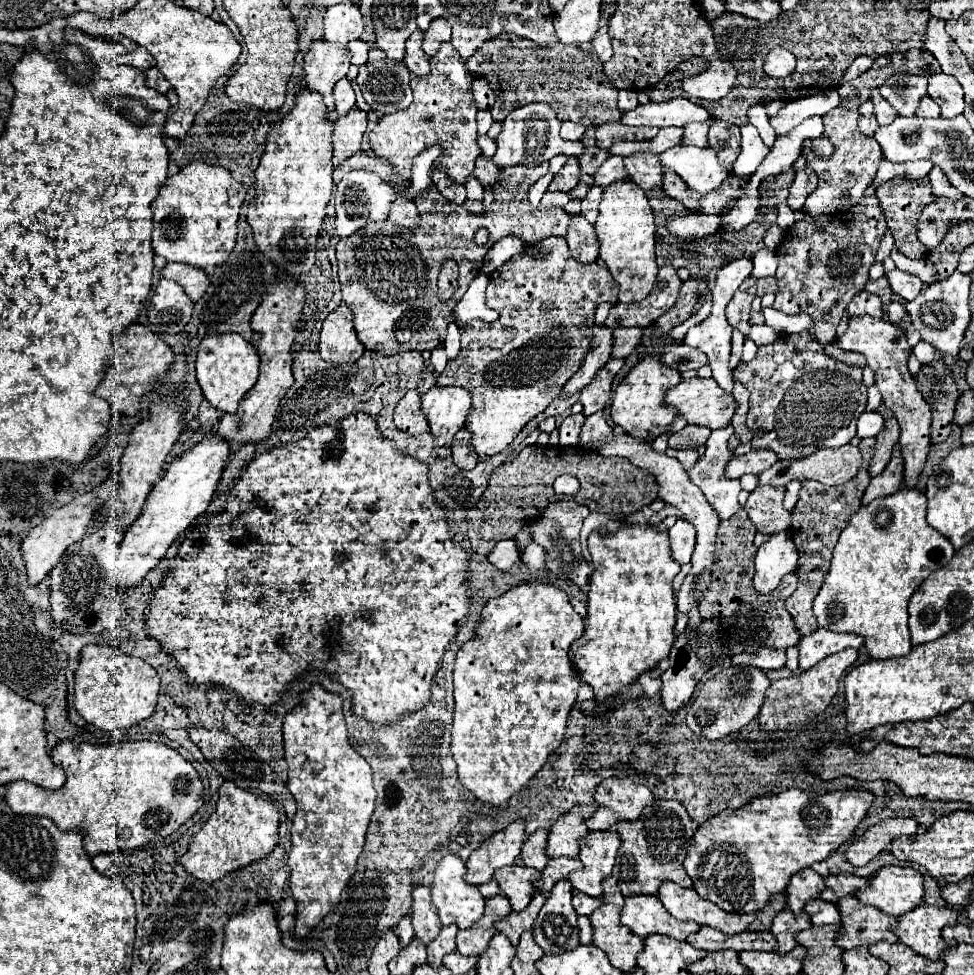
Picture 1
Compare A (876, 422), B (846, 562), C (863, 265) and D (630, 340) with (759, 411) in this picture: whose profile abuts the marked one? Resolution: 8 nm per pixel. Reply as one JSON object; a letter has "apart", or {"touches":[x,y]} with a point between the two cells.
{"A":{"touches":[856,422]},"B":"apart","C":{"touches":[815,338]},"D":"apart"}

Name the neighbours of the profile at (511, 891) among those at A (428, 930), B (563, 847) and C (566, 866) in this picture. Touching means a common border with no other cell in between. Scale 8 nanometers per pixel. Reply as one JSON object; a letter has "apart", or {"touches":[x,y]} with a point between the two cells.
{"A":"apart","B":"apart","C":{"touches":[534,879]}}

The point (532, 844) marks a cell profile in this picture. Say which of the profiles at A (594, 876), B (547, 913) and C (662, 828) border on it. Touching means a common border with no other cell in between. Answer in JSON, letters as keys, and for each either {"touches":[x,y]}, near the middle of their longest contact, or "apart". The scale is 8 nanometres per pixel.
{"A":"apart","B":"apart","C":"apart"}

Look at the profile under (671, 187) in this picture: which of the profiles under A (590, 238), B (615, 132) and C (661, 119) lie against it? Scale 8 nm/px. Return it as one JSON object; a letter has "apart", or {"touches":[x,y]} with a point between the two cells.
{"A":"apart","B":"apart","C":"apart"}

